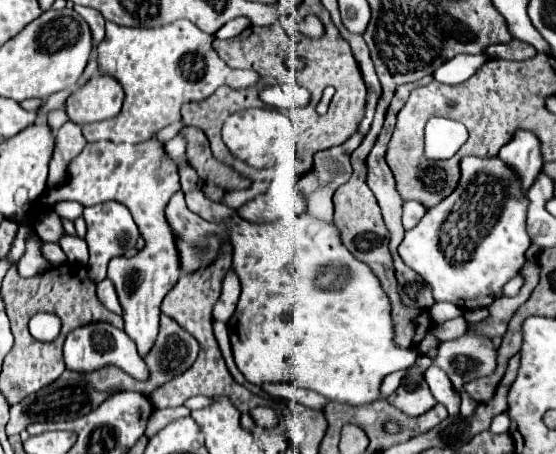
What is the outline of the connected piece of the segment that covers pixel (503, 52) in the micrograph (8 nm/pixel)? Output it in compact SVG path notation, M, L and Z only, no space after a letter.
M510 41L504 45L490 45L484 55L488 57L496 57L496 59L512 59L512 61L522 61L532 57L532 45L526 45L524 41Z

